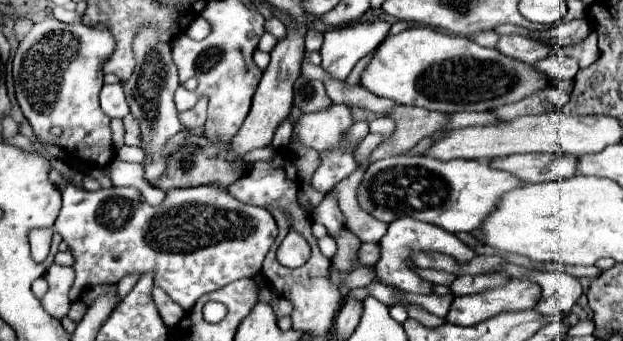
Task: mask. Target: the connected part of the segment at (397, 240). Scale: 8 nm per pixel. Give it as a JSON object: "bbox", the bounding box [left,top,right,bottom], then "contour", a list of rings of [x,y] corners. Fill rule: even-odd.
{"bbox":[375,216,475,294],"contour":[[[409,216],[399,218],[393,224],[389,224],[389,230],[381,238],[379,246],[381,246],[381,258],[375,264],[375,272],[379,274],[381,282],[385,282],[389,286],[395,286],[395,288],[399,288],[403,292],[411,292],[411,294],[433,294],[433,284],[423,280],[419,274],[415,274],[413,268],[409,266],[409,260],[411,260],[413,252],[423,252],[423,250],[441,252],[441,254],[453,256],[455,260],[461,263],[469,262],[475,256],[475,252],[469,246],[465,246],[459,238],[455,238],[455,234],[445,232],[445,230],[433,226],[433,224],[413,220]]]}

